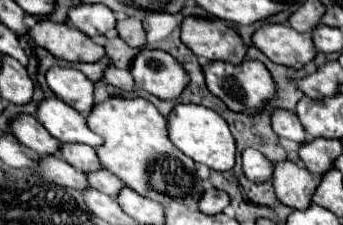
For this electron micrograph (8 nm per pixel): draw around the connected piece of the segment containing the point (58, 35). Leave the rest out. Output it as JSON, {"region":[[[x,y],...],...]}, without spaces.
{"region":[[[50,19],[38,21],[30,31],[36,45],[50,51],[62,61],[98,61],[104,57],[104,47],[96,45],[88,35],[66,23],[54,23]]]}

